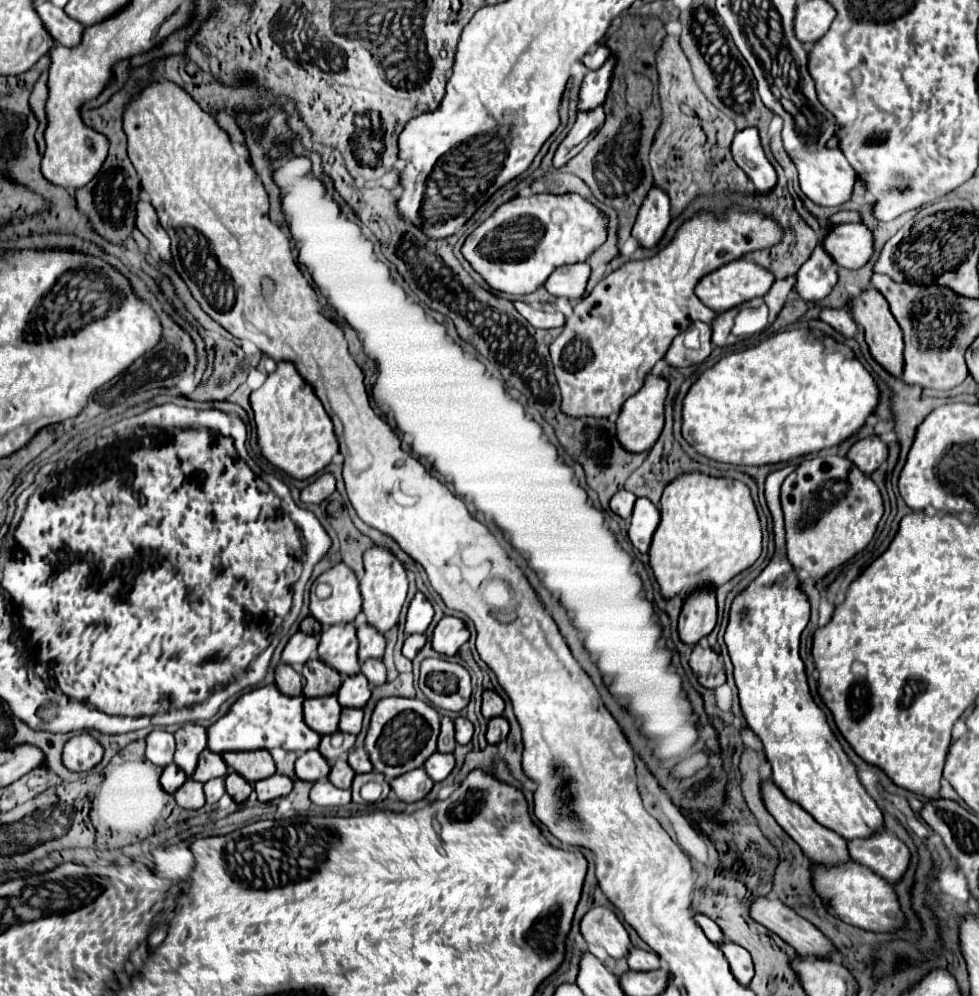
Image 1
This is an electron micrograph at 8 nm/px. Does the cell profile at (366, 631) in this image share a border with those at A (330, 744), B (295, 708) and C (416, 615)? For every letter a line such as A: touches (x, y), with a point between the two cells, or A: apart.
A: apart
B: apart
C: apart

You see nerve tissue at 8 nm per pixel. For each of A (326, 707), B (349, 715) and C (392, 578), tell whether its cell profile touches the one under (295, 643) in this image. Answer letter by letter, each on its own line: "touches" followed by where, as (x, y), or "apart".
A: apart
B: apart
C: apart

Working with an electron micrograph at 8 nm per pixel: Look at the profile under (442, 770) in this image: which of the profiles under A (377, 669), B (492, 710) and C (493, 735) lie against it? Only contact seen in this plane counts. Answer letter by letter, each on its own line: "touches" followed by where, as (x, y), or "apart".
A: apart
B: apart
C: apart

